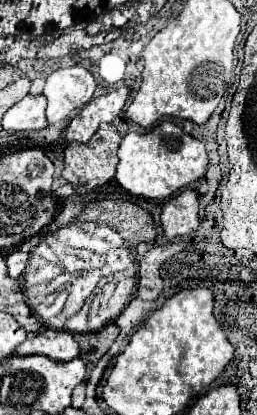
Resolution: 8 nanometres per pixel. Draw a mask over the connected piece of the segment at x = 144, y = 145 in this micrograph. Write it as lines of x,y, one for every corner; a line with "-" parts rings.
162,121
148,133
130,131
120,147
118,147
118,169
116,181
132,195
140,195
146,199
166,199
174,195
180,187
200,179
206,175
208,155
202,141
184,133
182,127
172,121

